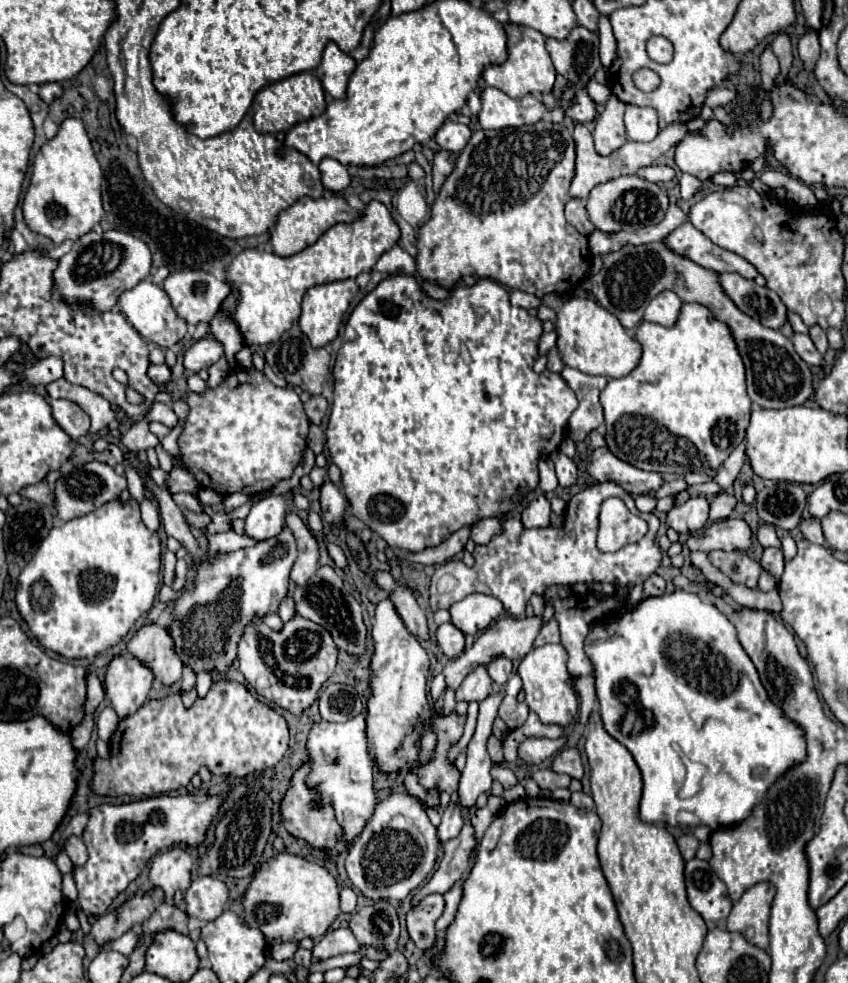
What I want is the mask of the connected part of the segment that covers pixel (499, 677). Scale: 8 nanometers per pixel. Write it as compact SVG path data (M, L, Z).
M498 655L498 657L494 657L494 659L488 663L488 673L490 673L490 677L492 677L492 681L494 681L496 685L504 685L504 683L508 681L512 669L514 669L512 661L506 659L504 655Z

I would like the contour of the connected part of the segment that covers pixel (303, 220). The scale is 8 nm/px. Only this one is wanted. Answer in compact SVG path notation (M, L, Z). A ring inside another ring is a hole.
M302 197L300 201L296 201L292 207L288 207L286 211L282 211L278 215L278 221L276 225L272 227L270 231L270 245L272 245L272 251L278 255L278 257L290 257L290 255L296 255L300 253L302 249L314 245L318 241L318 237L330 229L332 225L336 223L350 223L354 219L358 219L358 211L348 207L348 203L340 197L332 197L332 199L310 199L310 197Z

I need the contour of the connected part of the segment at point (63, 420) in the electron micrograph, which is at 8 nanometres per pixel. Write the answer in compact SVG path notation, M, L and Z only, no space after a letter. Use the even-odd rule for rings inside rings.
M52 399L50 407L56 423L72 439L78 439L90 431L90 417L76 403L66 399Z

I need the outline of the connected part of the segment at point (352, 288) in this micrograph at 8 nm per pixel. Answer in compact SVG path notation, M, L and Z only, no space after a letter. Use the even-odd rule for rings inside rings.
M354 279L316 285L306 291L298 325L314 349L324 347L336 339L342 317L348 311L356 291L358 285Z

